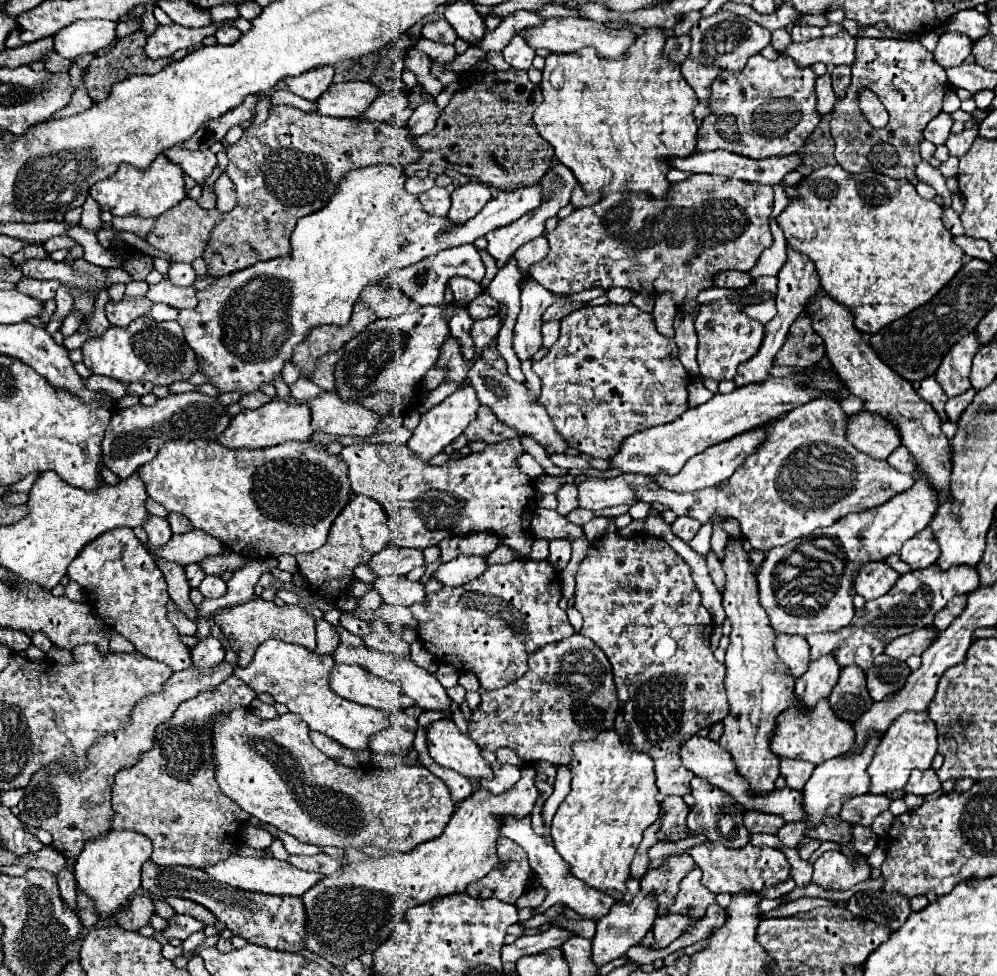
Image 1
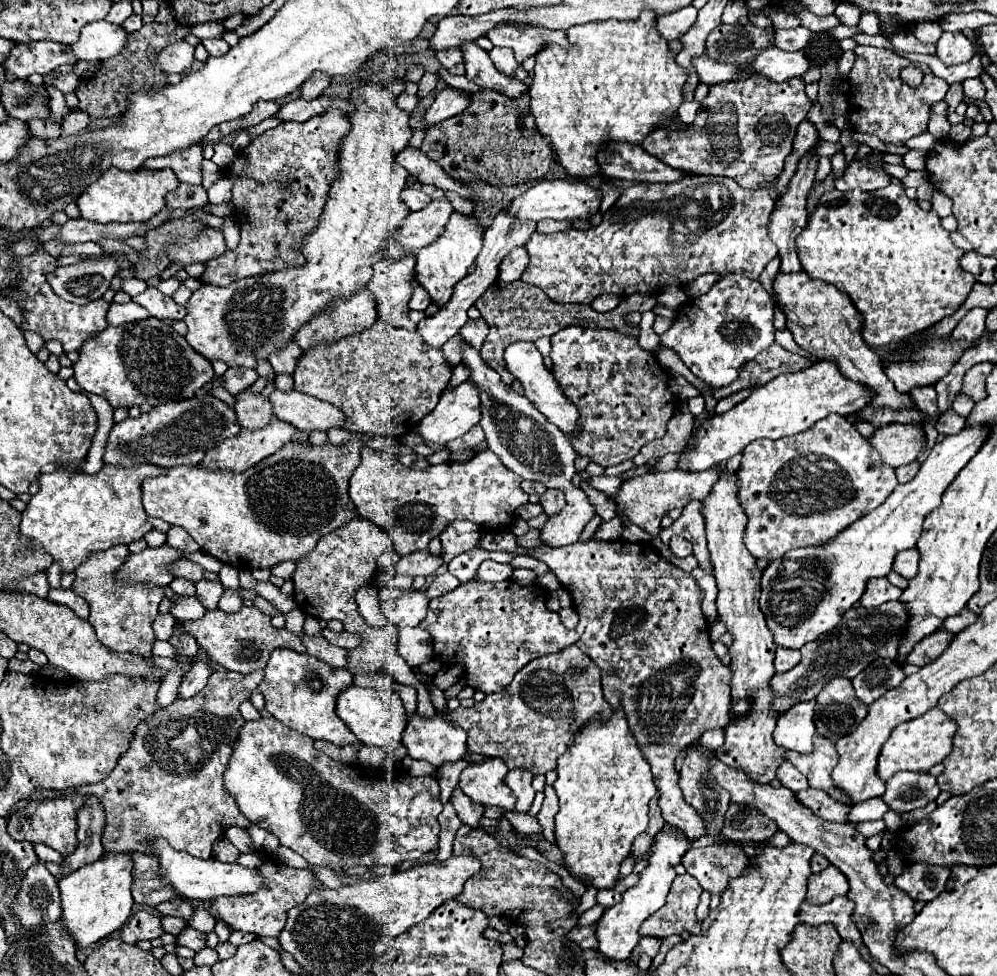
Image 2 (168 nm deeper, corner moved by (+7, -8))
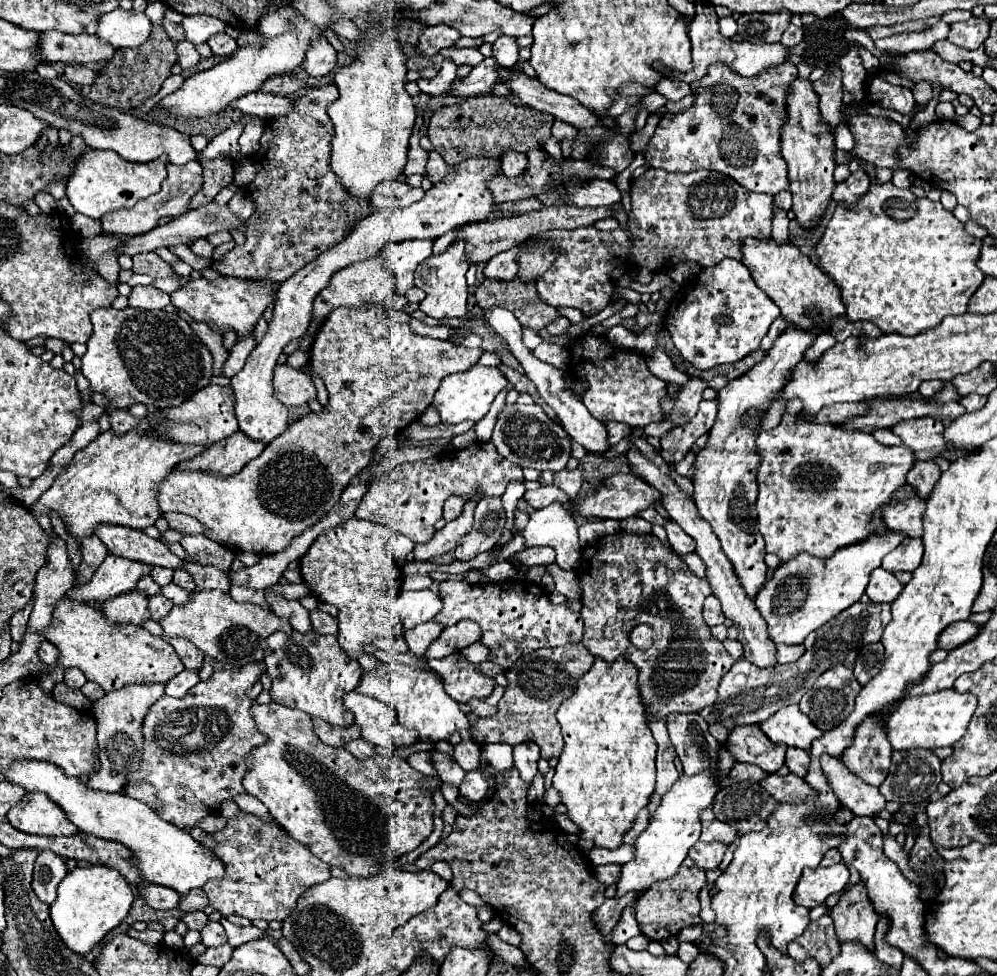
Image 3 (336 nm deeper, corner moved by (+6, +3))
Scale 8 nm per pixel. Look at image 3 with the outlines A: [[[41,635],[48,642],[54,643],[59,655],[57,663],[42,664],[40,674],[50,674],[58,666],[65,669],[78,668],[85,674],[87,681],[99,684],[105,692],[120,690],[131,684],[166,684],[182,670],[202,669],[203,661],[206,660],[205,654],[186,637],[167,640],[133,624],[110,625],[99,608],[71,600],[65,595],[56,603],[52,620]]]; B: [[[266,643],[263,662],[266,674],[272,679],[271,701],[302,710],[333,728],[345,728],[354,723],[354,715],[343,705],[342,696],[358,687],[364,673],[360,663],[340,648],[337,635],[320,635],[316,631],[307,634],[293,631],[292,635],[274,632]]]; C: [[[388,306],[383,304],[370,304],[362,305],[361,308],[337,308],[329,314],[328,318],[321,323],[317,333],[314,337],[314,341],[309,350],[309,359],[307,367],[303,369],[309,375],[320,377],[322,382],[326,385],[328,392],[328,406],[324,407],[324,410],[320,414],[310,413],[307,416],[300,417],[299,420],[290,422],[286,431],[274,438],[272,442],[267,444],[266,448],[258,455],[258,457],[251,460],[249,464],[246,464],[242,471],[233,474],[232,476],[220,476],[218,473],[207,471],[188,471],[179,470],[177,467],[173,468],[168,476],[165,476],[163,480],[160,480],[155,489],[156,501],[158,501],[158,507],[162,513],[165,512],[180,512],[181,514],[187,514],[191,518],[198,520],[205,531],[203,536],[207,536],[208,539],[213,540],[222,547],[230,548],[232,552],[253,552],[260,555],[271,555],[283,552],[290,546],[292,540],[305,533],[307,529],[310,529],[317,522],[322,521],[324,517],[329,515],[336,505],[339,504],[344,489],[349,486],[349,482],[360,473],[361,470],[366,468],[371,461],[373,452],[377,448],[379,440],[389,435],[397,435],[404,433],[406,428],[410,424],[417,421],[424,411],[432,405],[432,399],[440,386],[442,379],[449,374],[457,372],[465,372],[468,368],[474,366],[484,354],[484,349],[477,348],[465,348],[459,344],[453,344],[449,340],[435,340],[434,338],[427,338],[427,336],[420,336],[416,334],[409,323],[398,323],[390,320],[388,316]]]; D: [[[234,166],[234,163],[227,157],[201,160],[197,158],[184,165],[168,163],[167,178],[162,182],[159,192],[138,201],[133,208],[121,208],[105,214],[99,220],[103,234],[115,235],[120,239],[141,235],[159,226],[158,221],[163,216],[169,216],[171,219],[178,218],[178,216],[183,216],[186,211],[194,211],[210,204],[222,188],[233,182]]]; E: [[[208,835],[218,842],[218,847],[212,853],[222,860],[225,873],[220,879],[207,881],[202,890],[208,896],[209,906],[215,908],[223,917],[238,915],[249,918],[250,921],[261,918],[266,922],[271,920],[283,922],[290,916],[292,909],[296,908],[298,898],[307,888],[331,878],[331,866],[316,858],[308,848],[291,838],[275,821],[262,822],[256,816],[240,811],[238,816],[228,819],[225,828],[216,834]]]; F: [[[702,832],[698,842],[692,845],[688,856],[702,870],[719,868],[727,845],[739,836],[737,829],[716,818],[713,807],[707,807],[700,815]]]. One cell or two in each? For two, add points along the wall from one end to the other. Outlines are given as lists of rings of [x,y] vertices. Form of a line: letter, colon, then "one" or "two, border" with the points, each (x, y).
A: two, border (168, 640), (176, 654), (185, 668)
B: one
C: one
D: two, border (200, 160), (202, 169), (201, 188), (189, 200), (187, 210)
E: one
F: two, border (699, 841), (717, 840), (727, 844)

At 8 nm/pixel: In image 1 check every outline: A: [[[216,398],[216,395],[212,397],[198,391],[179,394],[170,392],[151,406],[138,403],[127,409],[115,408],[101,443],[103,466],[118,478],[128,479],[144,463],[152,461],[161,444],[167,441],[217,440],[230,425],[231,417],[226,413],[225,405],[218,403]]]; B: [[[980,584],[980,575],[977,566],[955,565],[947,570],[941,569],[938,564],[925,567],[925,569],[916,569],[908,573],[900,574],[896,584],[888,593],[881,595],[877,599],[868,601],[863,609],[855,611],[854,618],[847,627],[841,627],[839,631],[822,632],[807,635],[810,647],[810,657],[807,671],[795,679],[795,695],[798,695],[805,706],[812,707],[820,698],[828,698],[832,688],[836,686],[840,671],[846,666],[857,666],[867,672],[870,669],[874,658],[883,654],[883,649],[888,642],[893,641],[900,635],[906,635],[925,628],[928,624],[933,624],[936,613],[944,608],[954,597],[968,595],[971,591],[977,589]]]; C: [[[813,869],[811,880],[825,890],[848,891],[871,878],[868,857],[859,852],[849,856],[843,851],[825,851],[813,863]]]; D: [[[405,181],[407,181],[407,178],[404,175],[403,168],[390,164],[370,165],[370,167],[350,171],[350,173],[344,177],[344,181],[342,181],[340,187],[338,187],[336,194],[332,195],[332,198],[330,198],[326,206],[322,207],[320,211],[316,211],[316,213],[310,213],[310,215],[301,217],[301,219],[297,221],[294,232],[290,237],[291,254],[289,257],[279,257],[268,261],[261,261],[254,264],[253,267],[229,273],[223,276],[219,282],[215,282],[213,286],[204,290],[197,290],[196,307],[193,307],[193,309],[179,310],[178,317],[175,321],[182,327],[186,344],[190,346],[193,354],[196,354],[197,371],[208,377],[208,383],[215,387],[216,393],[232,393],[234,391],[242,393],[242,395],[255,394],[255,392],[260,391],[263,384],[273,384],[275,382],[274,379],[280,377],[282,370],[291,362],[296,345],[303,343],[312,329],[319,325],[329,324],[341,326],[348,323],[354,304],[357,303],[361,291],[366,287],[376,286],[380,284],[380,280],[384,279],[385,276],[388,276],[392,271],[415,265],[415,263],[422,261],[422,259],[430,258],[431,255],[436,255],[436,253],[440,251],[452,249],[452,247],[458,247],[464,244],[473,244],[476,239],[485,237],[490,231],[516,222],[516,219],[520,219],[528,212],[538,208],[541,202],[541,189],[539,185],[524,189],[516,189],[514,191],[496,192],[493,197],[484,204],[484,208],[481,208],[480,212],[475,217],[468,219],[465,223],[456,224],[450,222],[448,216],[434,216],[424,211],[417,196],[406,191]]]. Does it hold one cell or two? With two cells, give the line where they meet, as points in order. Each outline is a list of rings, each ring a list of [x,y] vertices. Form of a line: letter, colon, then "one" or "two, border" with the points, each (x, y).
A: one
B: two, border (811, 660), (830, 651), (842, 667)
C: one
D: one

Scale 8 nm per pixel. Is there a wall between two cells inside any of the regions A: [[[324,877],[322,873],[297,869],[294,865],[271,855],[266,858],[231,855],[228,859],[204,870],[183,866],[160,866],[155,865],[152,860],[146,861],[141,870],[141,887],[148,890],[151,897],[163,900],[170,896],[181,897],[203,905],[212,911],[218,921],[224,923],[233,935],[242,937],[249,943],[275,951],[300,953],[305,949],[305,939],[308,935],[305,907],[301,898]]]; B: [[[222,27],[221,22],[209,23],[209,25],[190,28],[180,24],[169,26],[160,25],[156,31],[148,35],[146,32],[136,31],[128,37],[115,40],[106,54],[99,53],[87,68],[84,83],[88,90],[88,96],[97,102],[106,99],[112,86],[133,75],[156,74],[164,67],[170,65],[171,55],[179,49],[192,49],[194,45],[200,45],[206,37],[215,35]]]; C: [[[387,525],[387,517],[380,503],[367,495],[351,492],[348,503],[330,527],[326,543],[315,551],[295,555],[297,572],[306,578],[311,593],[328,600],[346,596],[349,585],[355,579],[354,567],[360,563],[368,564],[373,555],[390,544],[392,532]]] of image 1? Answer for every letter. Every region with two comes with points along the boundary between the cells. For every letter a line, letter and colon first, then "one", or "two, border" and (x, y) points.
A: two, border (204, 870), (208, 875), (227, 885), (245, 890), (268, 894), (293, 895), (300, 898)
B: two, border (149, 35), (142, 47), (143, 52), (153, 59), (161, 57), (170, 58)
C: one

